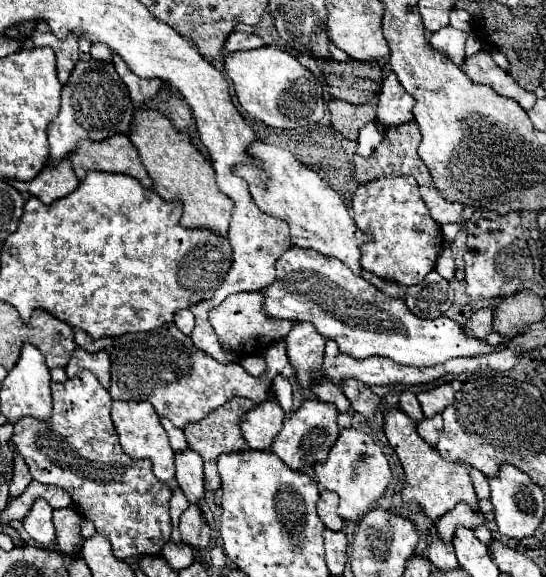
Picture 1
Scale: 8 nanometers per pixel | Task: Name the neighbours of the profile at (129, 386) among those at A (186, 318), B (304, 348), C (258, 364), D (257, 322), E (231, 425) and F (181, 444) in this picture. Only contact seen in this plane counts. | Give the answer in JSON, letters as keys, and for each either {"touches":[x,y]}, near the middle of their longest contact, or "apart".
{"A":{"touches":[180,330]},"B":{"touches":[285,350]},"C":{"touches":[252,374]},"D":{"touches":[272,344]},"E":{"touches":[219,406]},"F":{"touches":[172,423]}}

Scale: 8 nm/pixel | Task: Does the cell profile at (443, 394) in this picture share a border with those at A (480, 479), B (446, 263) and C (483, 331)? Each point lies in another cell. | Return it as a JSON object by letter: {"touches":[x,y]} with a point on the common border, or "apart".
{"A":"apart","B":"apart","C":"apart"}

